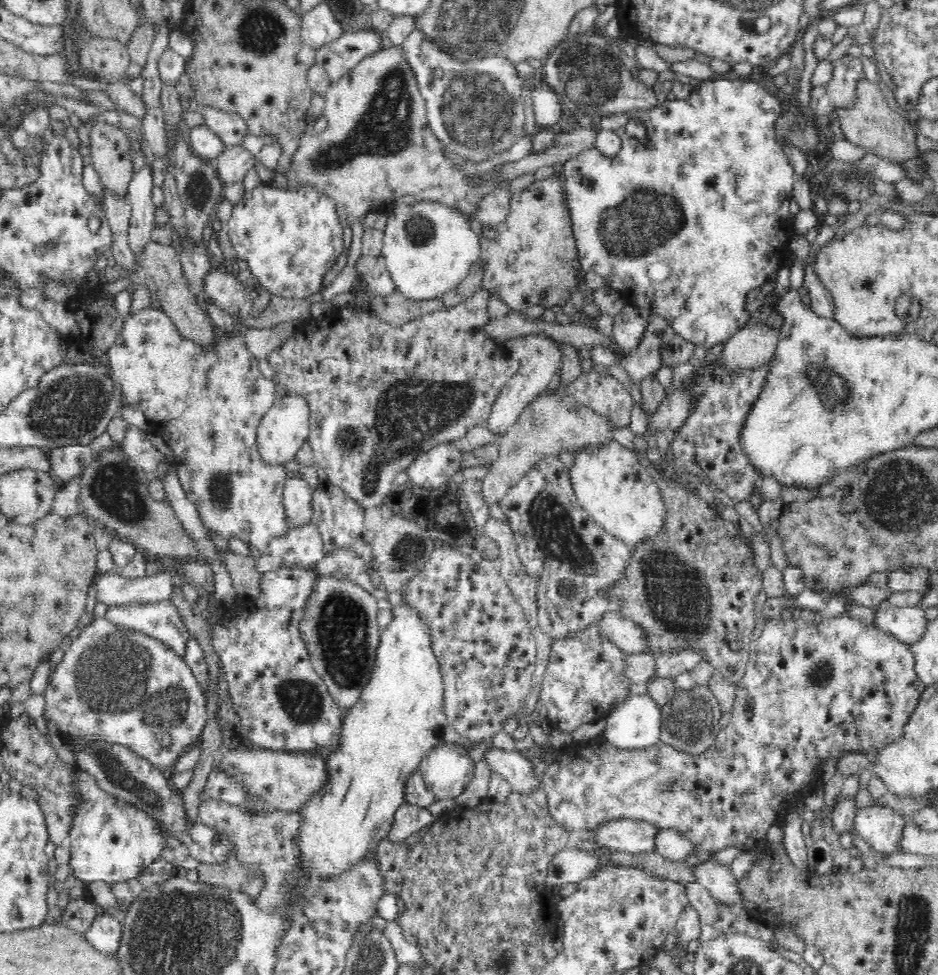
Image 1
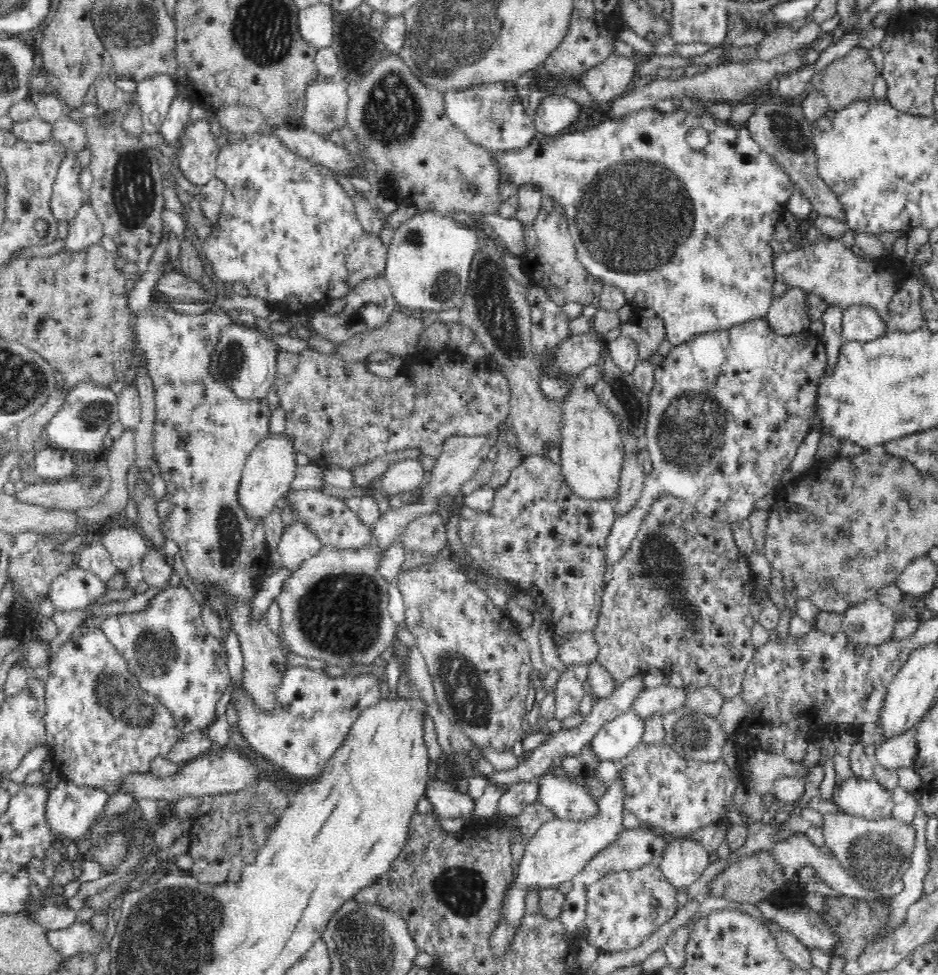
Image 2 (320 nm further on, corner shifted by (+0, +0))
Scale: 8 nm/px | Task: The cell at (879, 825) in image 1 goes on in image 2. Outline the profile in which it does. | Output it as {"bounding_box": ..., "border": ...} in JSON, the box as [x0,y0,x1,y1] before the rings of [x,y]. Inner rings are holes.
{"bounding_box":[832,776,894,820],"border":[[[852,776],[847,778],[841,786],[835,790],[832,801],[838,806],[841,812],[852,816],[861,816],[862,819],[876,820],[890,817],[894,800],[890,791],[881,788],[872,776],[866,780]]]}

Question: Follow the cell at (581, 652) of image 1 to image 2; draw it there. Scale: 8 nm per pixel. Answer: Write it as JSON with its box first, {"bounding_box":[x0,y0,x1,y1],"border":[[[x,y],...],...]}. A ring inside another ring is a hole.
{"bounding_box":[553,669,585,721],"border":[[[565,669],[558,676],[553,690],[556,696],[555,718],[559,721],[579,712],[579,704],[585,694],[582,683],[572,670]]]}

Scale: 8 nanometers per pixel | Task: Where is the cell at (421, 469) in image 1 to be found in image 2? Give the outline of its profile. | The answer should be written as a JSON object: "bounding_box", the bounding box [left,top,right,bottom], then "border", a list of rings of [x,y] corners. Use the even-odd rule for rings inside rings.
{"bounding_box":[380,458,426,496],"border":[[[418,458],[399,460],[381,474],[380,484],[388,496],[396,493],[405,495],[418,490],[425,483],[424,474],[426,471]]]}

